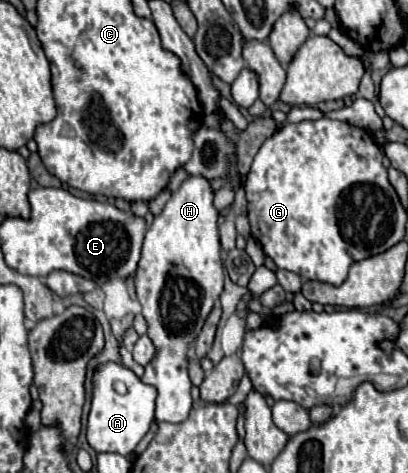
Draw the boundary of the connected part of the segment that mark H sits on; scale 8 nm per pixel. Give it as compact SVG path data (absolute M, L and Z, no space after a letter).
M188 177L178 191L172 193L172 199L166 203L164 211L154 217L154 223L148 227L138 269L134 273L136 295L142 305L142 315L146 319L146 335L154 343L156 355L144 367L142 381L154 385L158 391L156 397L156 419L168 423L182 423L192 407L192 383L188 377L188 347L202 331L202 325L212 311L214 301L224 289L224 267L220 259L220 239L218 239L218 209L212 205L210 181L204 177Z

